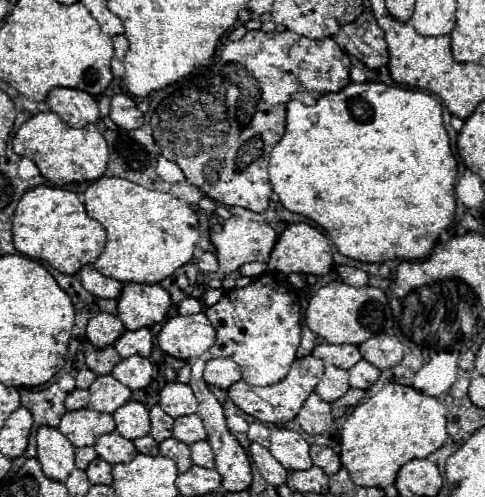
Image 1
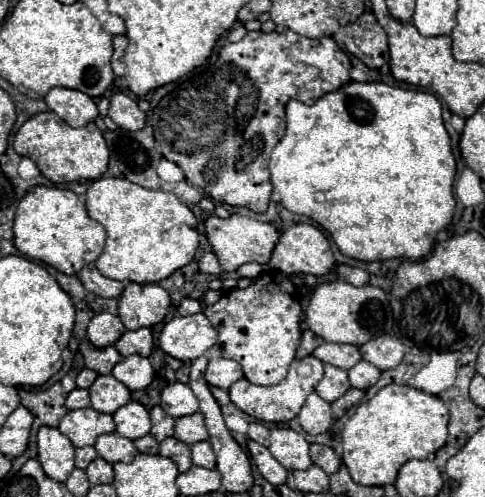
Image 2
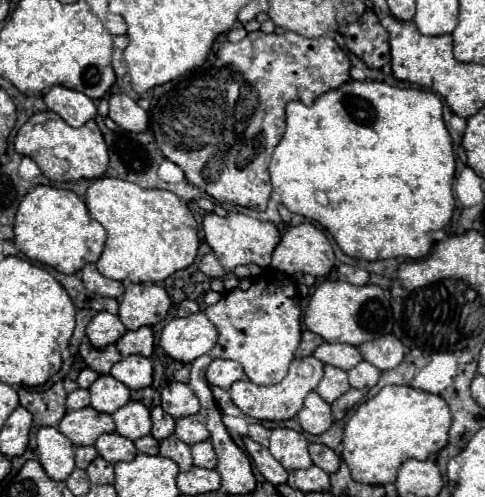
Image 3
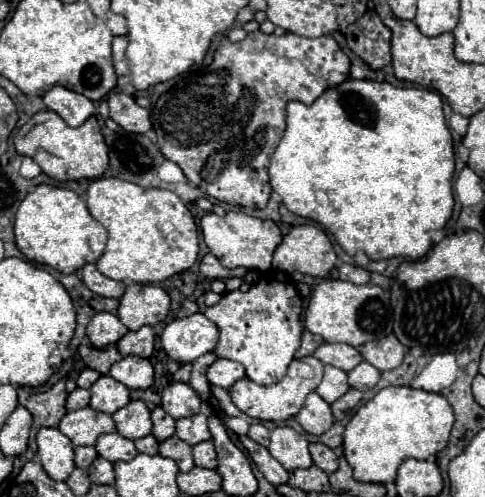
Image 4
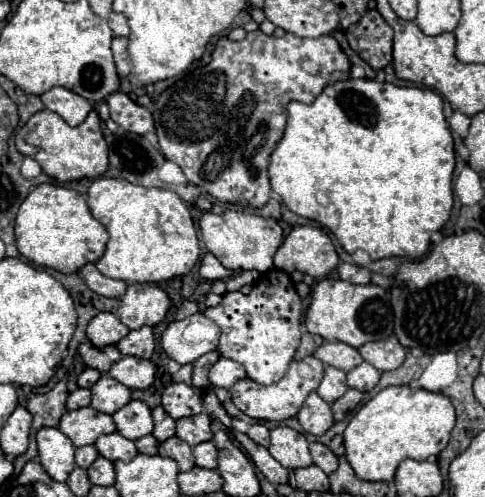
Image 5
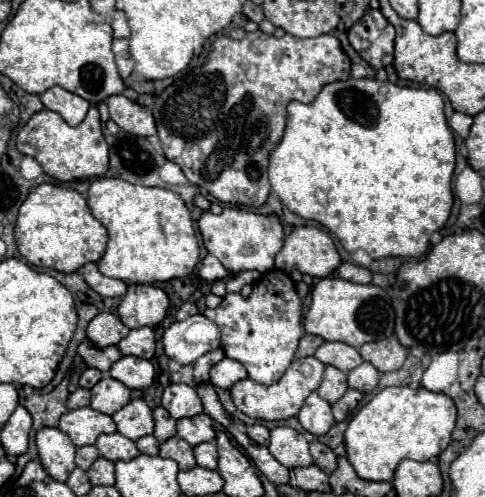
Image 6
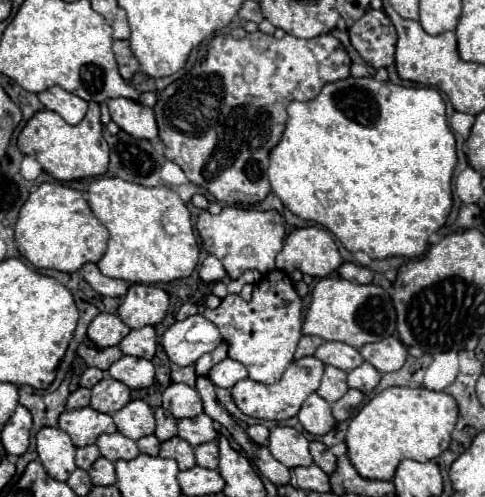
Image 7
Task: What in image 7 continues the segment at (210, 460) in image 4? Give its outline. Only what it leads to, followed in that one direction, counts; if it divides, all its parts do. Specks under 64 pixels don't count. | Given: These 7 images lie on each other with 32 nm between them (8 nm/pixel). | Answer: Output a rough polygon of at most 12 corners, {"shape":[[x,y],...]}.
{"shape":[[218,442],[194,448],[196,462],[204,468],[218,468]]}

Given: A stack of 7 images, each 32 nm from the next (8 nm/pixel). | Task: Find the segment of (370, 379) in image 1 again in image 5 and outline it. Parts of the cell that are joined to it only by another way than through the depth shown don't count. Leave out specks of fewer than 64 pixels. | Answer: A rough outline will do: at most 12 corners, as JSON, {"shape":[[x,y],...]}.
{"shape":[[362,362],[348,372],[348,386],[370,392],[380,380],[380,370]]}

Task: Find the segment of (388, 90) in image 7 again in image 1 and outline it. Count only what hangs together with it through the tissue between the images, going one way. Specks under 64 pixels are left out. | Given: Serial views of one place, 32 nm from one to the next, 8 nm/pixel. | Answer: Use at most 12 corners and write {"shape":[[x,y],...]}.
{"shape":[[434,92],[286,104],[272,191],[360,262],[452,224]]}

